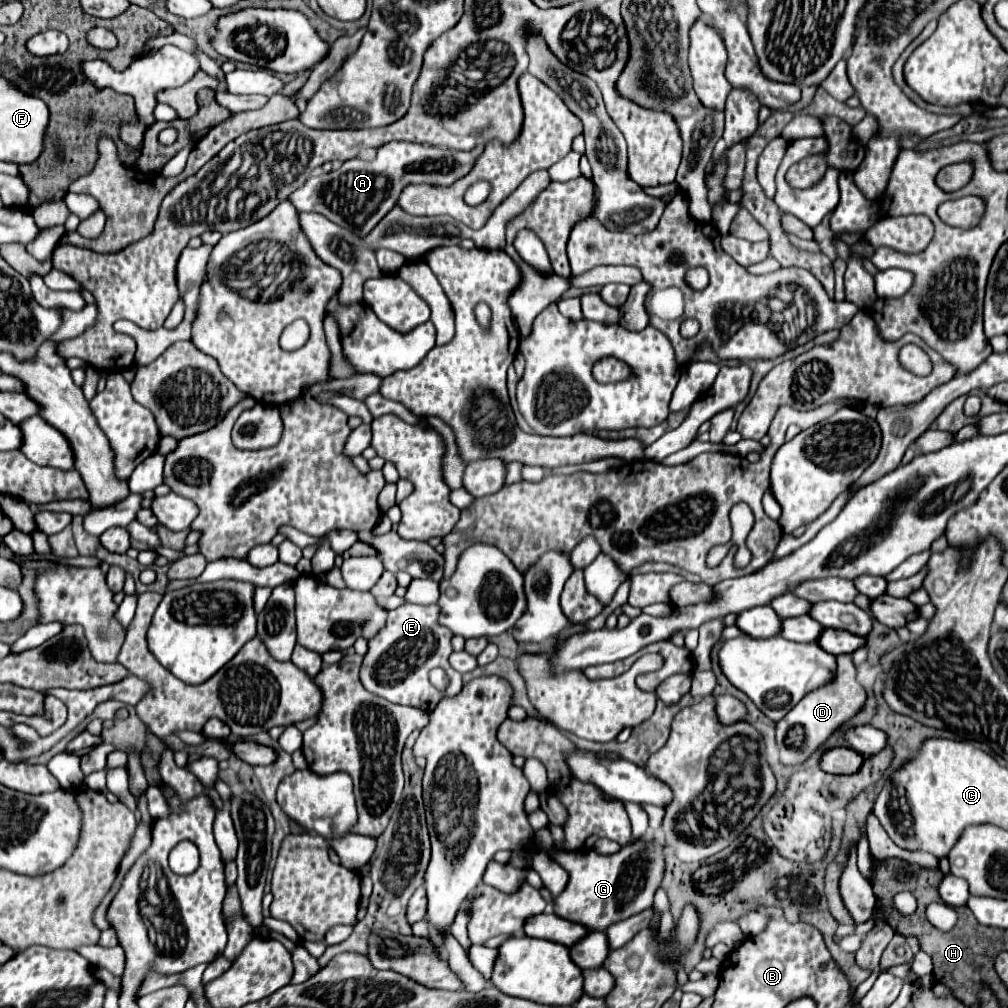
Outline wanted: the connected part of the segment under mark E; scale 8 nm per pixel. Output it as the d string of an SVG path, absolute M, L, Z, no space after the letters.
M403 604L389 612L387 626L369 642L369 652L365 654L361 666L361 682L363 686L395 704L419 706L425 712L431 712L443 694L429 682L427 674L431 668L443 668L449 676L447 696L457 696L461 692L461 674L451 670L449 654L451 648L451 630L439 626L439 606L419 606L419 604Z

